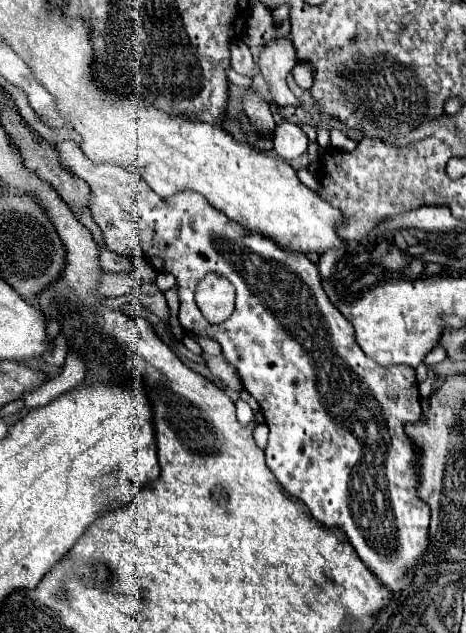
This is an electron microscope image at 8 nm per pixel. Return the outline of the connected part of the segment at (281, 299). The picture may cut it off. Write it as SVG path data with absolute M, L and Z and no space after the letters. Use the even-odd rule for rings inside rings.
M73 139L53 141L51 145L57 149L63 169L81 177L91 187L91 213L103 231L107 249L125 257L139 255L155 269L177 277L181 327L189 333L215 339L227 363L239 373L243 389L261 405L269 427L269 441L263 453L267 467L285 491L303 501L319 523L341 529L361 561L387 589L407 589L415 563L423 551L427 551L429 527L429 507L425 507L415 493L415 445L403 431L407 423L415 423L421 417L415 369L381 367L357 347L353 327L349 327L347 319L333 307L325 295L315 263L305 255L285 255L285 251L277 251L261 233L251 233L239 223L229 223L225 215L213 211L207 199L201 199L201 195L193 191L181 191L181 195L161 199L149 189L141 175L133 175L115 165L91 163ZM209 273L225 277L237 291L233 315L217 325L209 323L195 303L195 289Z

